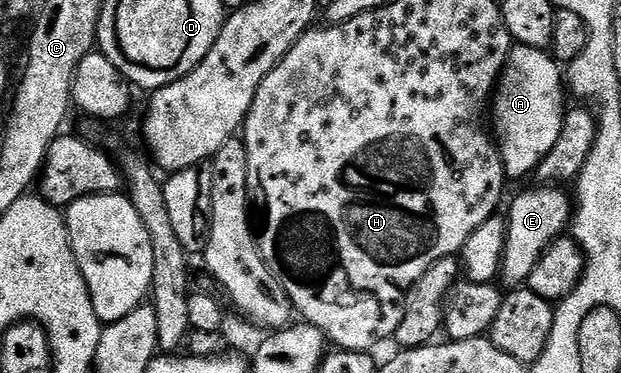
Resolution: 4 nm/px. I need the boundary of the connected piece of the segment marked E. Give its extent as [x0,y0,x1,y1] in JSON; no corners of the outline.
[499,185,574,289]

